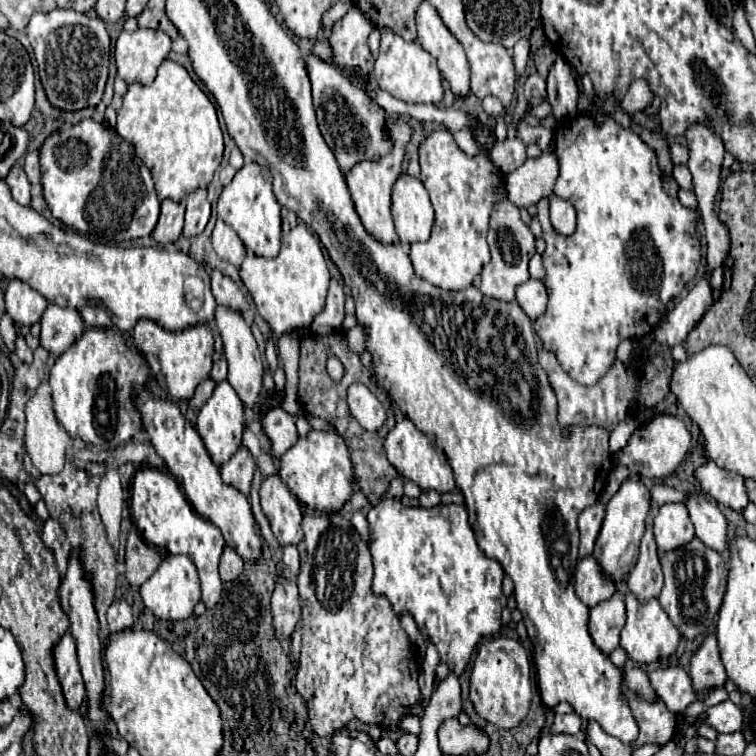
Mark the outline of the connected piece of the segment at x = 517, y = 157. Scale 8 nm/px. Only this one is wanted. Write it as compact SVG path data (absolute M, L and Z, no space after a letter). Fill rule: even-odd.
M507 138L500 144L496 142L496 146L493 146L490 159L502 174L510 174L524 164L526 160L525 144L518 138Z

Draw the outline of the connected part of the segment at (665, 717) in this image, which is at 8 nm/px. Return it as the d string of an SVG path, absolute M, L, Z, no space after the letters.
M626 690L626 700L634 712L634 718L640 726L640 734L634 746L644 746L650 742L666 744L678 734L678 716L672 714L660 698L654 704L640 700L634 692Z

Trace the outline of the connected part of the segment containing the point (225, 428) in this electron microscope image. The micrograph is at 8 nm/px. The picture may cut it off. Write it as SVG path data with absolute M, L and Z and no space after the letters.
M224 380L218 384L218 388L214 390L212 398L206 402L206 408L200 410L196 422L196 430L212 458L214 464L224 464L226 460L232 458L232 454L240 448L240 440L242 440L242 430L244 430L244 410L240 404L238 394L234 392L234 388Z

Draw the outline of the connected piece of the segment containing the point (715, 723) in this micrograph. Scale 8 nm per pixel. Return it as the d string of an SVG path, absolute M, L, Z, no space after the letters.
M724 700L706 712L706 718L702 722L720 734L738 732L742 728L742 712L736 704L732 704L730 700Z

